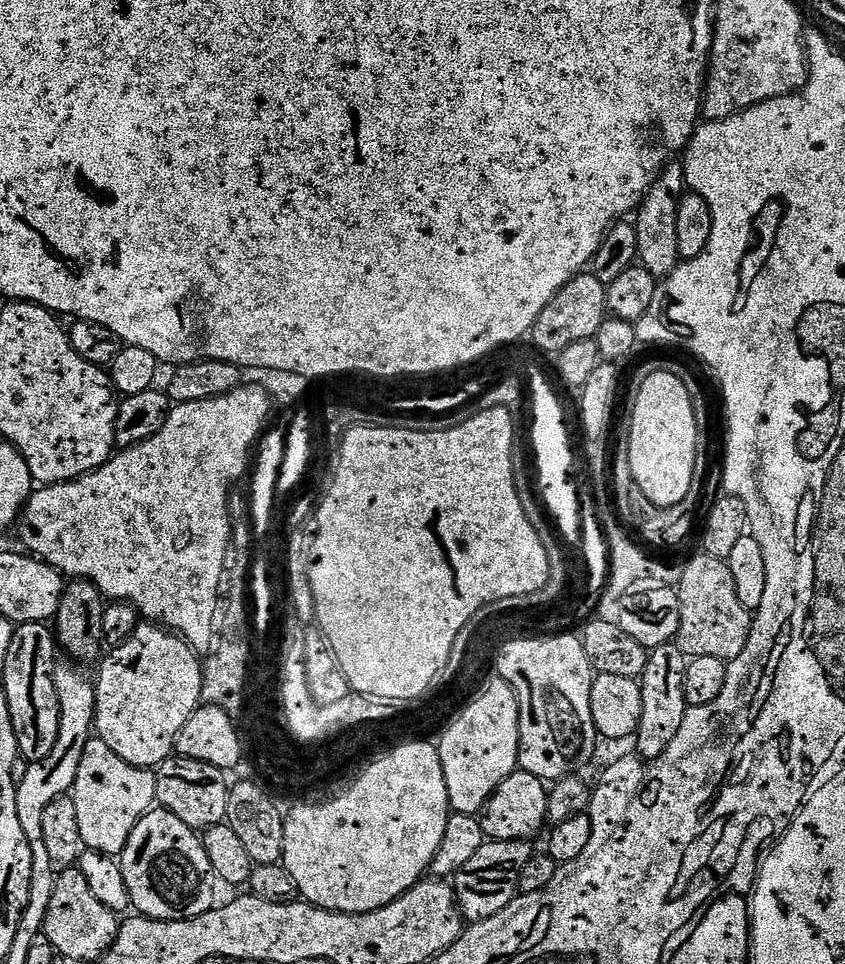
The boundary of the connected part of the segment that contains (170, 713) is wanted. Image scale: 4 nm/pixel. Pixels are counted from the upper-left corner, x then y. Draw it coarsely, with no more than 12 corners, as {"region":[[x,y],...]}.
{"region":[[155,622],[99,661],[95,735],[155,769],[201,707],[201,657]]}

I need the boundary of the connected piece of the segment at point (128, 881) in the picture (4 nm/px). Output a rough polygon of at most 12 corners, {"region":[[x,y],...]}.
{"region":[[153,807],[118,857],[131,907],[192,920],[214,906],[197,829]]}

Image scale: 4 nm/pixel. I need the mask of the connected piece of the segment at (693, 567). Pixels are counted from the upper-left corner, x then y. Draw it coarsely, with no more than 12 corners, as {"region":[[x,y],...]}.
{"region":[[707,554],[682,568],[685,657],[731,662],[754,616],[727,563]]}

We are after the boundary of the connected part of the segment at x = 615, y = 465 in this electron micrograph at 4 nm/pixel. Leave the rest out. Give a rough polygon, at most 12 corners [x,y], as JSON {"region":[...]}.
{"region":[[627,447],[610,452],[620,524],[652,548],[678,547],[695,495],[654,506],[630,474]]}

